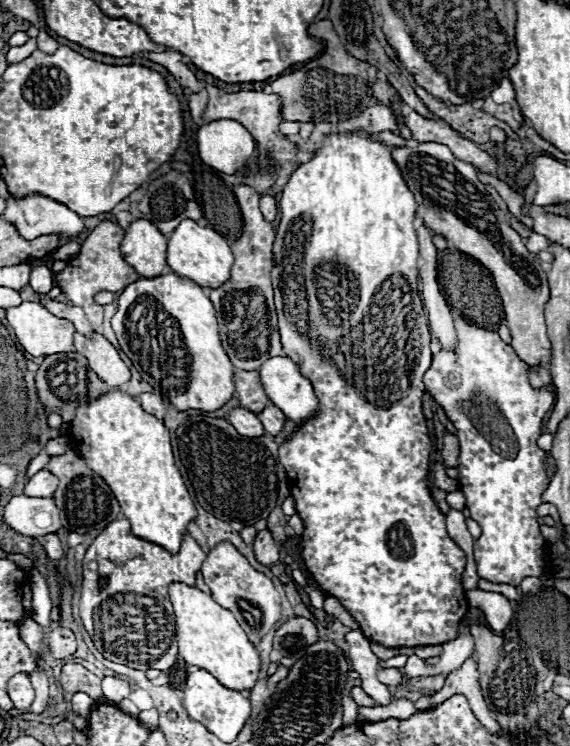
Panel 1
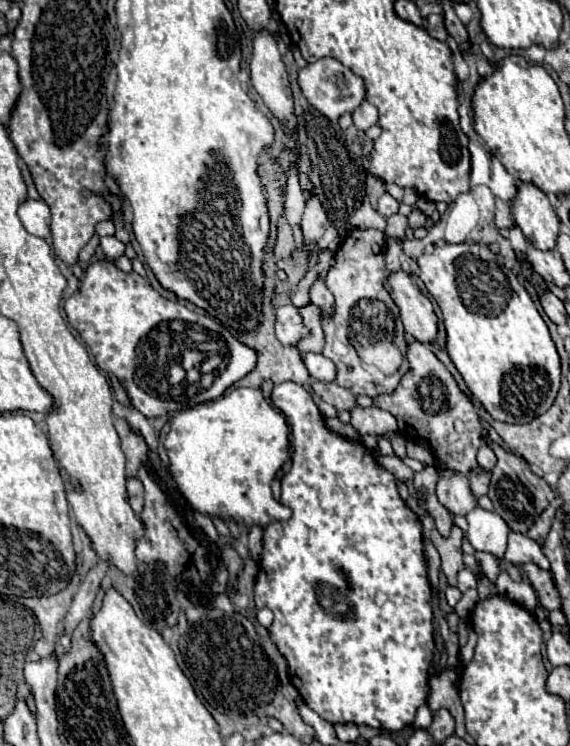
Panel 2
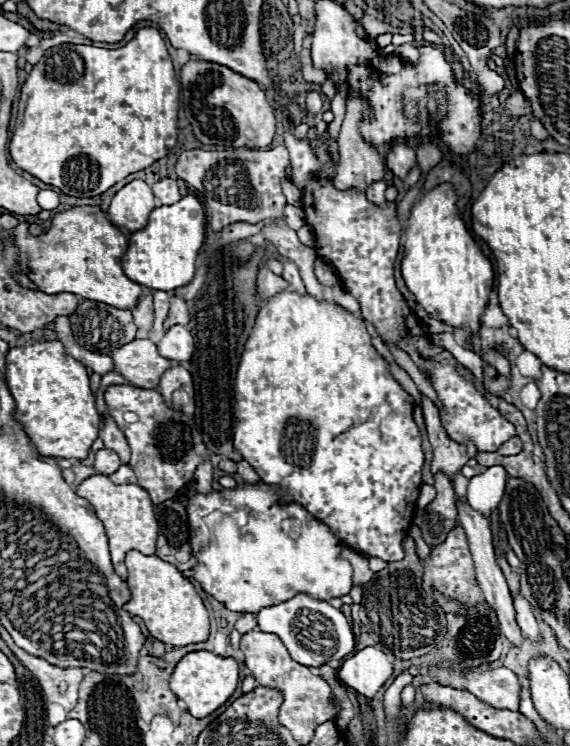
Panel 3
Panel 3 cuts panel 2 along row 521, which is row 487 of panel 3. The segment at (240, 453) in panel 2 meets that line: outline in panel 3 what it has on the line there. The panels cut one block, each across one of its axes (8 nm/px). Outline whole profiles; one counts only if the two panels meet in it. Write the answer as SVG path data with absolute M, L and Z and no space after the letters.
M258 482L258 484L238 484L236 488L226 488L226 490L212 490L210 494L196 494L194 498L188 500L188 520L194 528L194 558L198 560L198 564L194 566L194 580L200 582L202 590L210 596L214 596L218 602L222 602L228 610L232 612L252 612L252 614L258 614L262 608L270 606L270 604L280 604L280 602L286 602L290 598L294 598L296 594L304 592L316 600L332 600L332 598L342 598L350 592L352 588L352 566L348 560L344 560L340 556L340 552L344 550L344 544L334 536L334 532L330 532L330 528L326 528L326 524L318 522L314 516L310 516L306 512L306 508L298 502L280 502L280 498L276 498L276 488L270 486L270 484L264 484L264 482Z

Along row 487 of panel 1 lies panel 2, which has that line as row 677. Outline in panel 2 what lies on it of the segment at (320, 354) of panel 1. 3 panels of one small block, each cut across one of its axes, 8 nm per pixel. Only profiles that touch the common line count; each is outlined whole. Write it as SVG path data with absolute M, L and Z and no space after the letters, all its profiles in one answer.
M282 382L272 388L272 402L276 408L280 408L292 428L294 436L294 454L292 454L292 468L282 478L282 496L280 504L288 506L292 510L290 520L278 520L268 526L264 526L264 538L262 538L262 554L258 564L258 576L254 584L254 600L256 608L270 608L274 614L274 622L268 628L274 644L282 652L282 656L288 662L288 674L296 690L300 692L302 700L308 708L312 708L316 714L320 714L326 722L348 722L348 724L368 724L372 728L382 730L402 730L404 726L410 726L414 722L414 714L420 704L426 702L428 696L428 670L432 664L434 654L434 636L432 636L432 606L430 606L430 584L426 586L426 554L424 554L424 542L422 542L422 522L420 518L406 506L406 502L398 494L396 476L382 468L372 452L354 440L348 440L336 432L332 432L324 416L320 414L318 406L314 404L308 390L304 390L300 384L294 382Z

